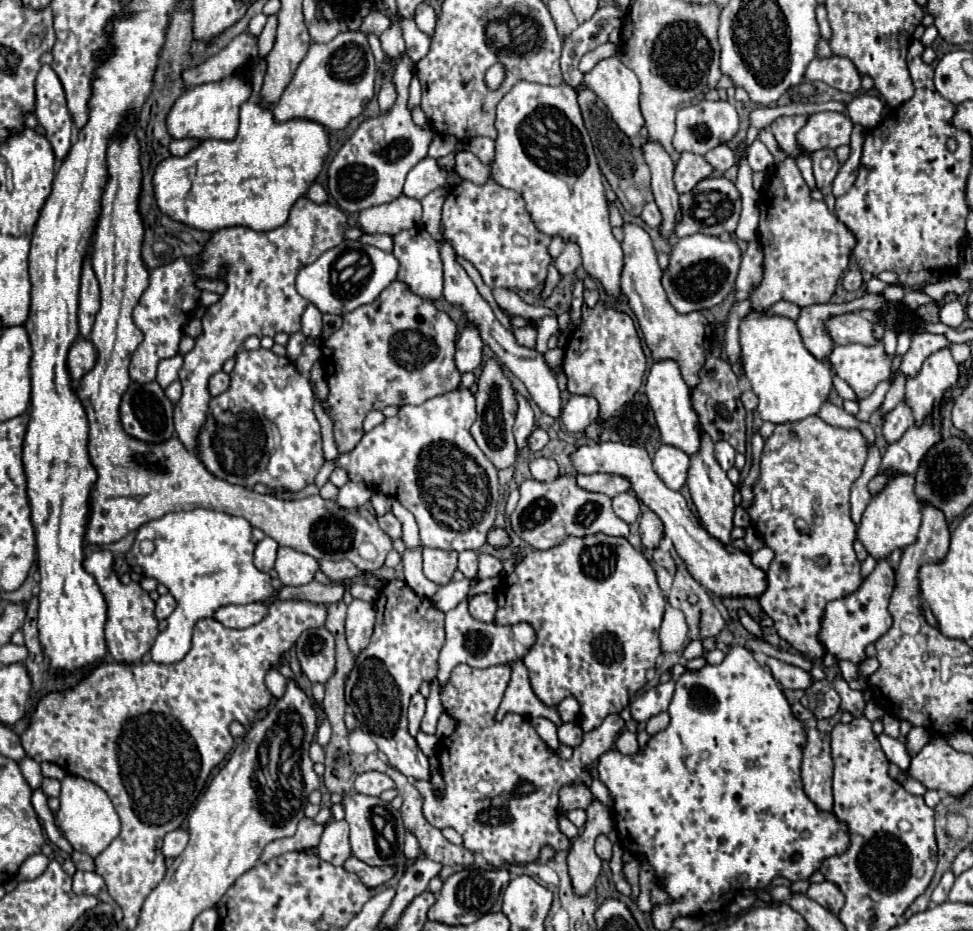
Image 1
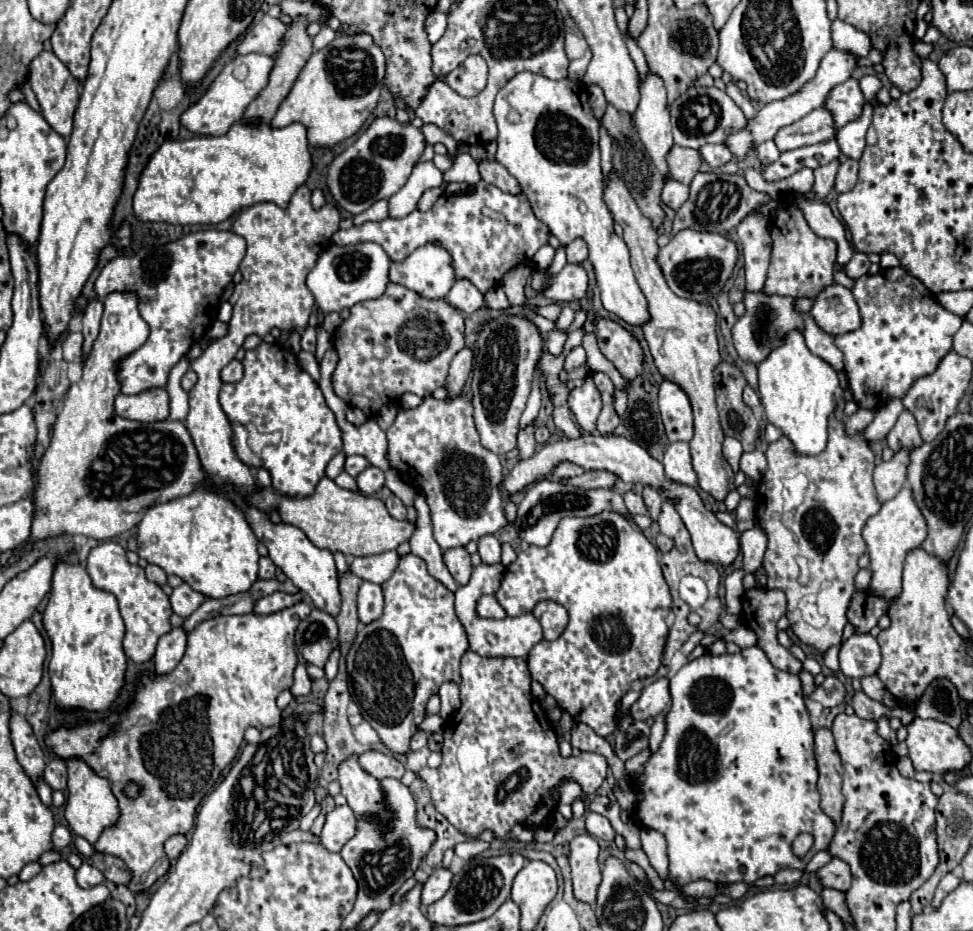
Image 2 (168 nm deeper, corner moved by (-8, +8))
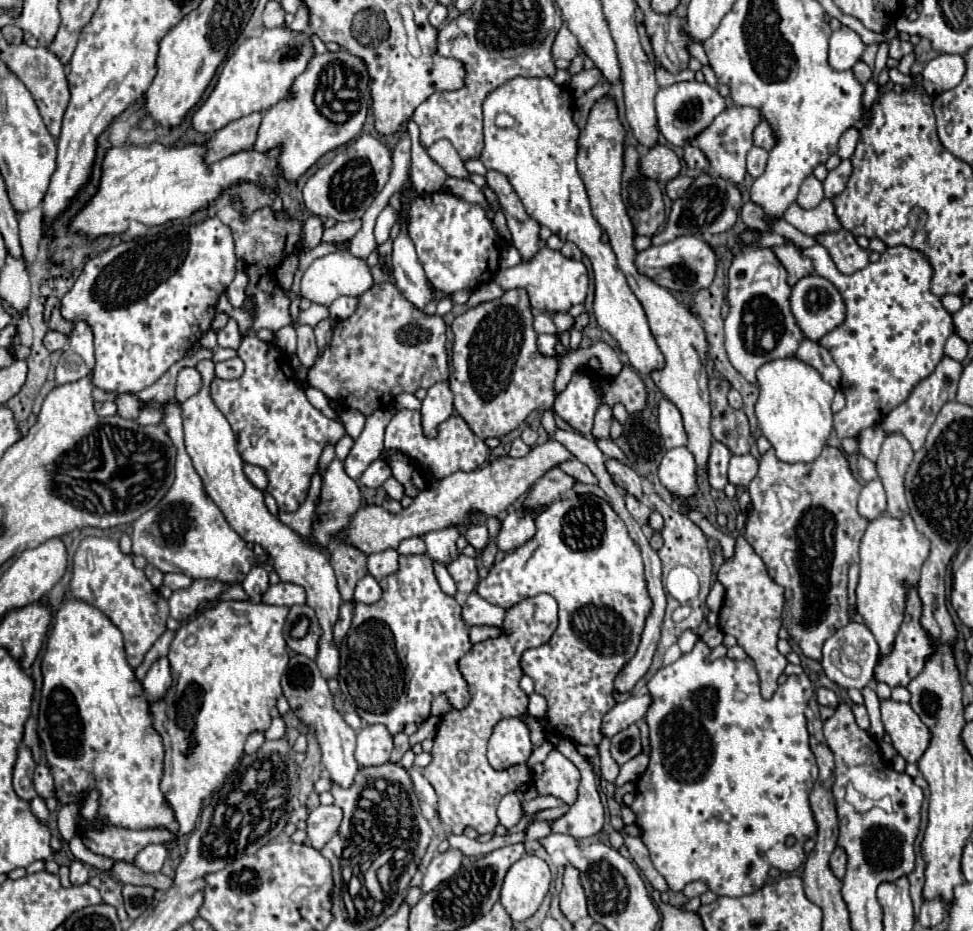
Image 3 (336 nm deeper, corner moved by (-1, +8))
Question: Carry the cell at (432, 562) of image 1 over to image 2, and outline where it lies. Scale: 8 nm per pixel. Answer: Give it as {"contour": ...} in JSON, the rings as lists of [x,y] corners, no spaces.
{"contour":[[[452,548],[444,552],[444,562],[458,584],[462,586],[468,584],[472,574],[472,564],[470,564],[470,554],[466,552],[466,548]]]}

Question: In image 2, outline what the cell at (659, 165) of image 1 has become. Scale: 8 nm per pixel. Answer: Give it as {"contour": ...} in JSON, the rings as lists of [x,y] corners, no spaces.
{"contour":[[[648,72],[646,78],[640,80],[640,102],[636,112],[632,114],[632,120],[652,162],[660,168],[662,174],[668,176],[664,156],[674,144],[670,130],[670,112],[666,104],[664,82],[654,72]]]}

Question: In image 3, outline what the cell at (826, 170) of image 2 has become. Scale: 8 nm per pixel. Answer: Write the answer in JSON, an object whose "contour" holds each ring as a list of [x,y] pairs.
{"contour":[[[811,174],[803,180],[799,196],[797,196],[797,204],[803,208],[815,208],[819,202],[823,200],[823,184]]]}

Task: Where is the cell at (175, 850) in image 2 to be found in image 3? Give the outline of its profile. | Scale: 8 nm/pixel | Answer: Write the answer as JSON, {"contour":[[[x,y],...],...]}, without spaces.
{"contour":[[[149,844],[149,846],[145,846],[137,854],[133,864],[137,868],[141,868],[143,872],[159,872],[163,862],[165,862],[165,858],[167,858],[167,848],[165,846],[161,846],[161,844]]]}

